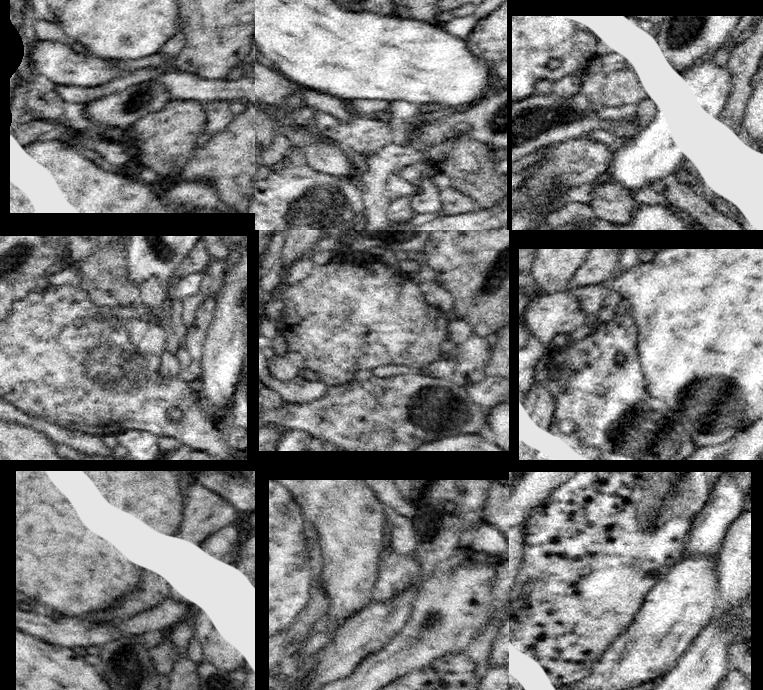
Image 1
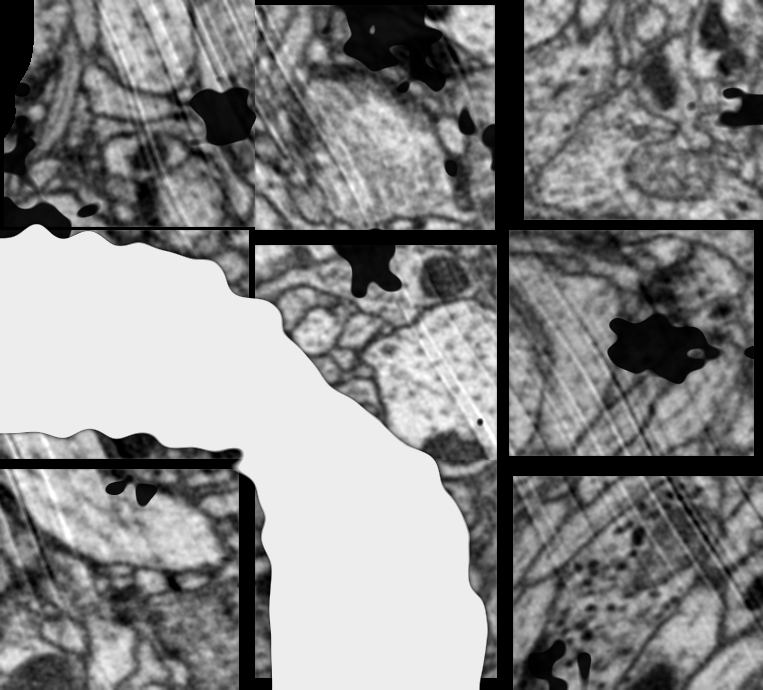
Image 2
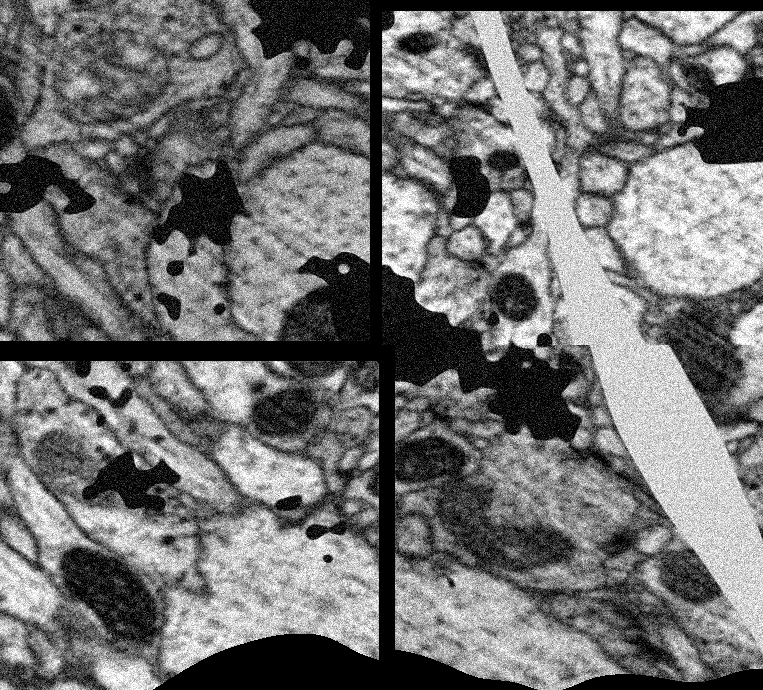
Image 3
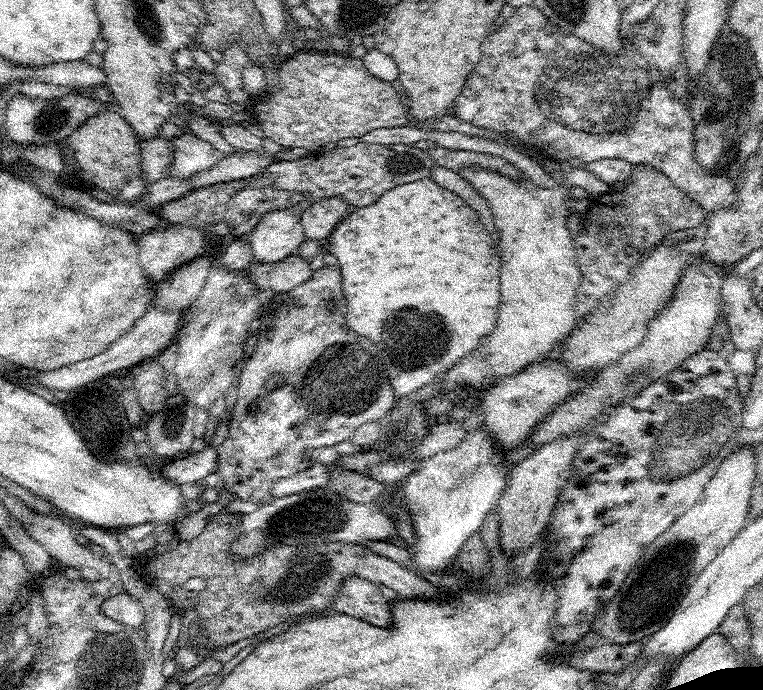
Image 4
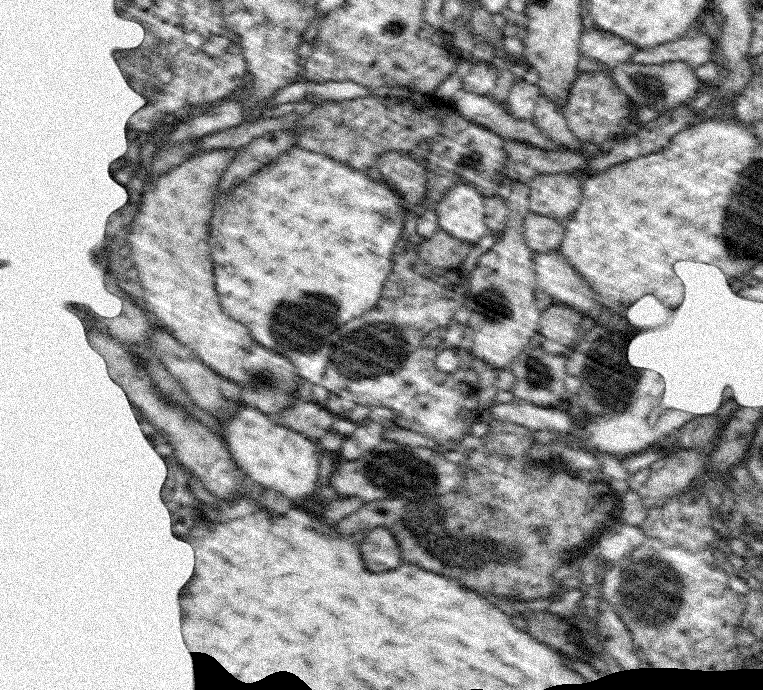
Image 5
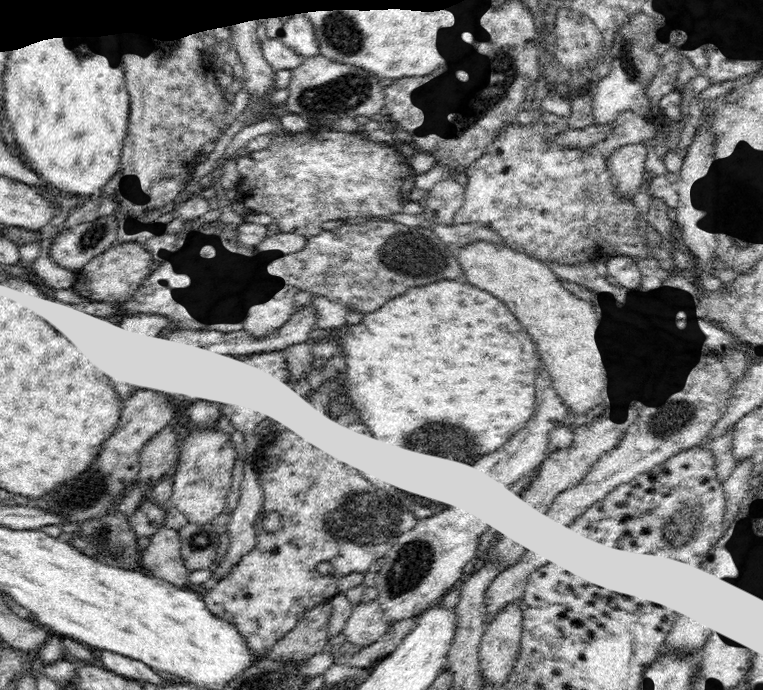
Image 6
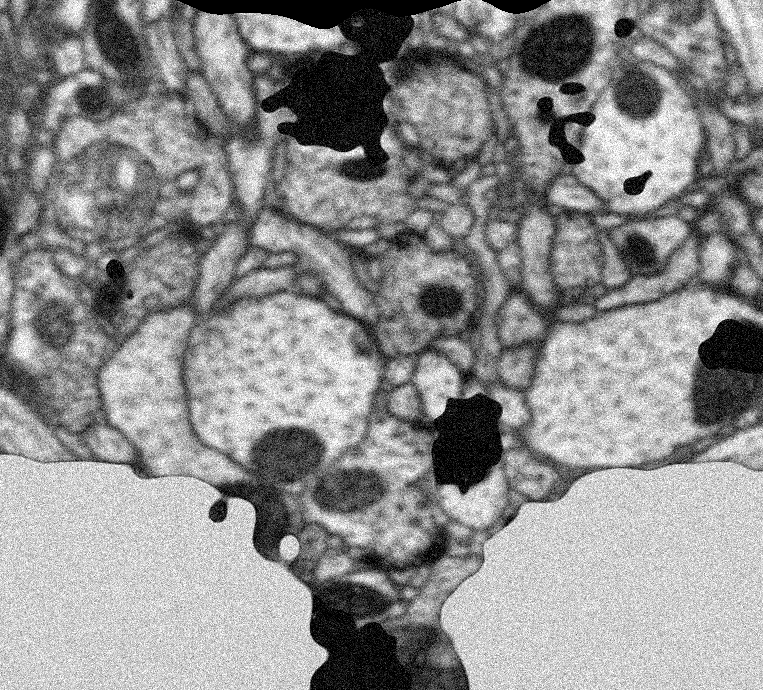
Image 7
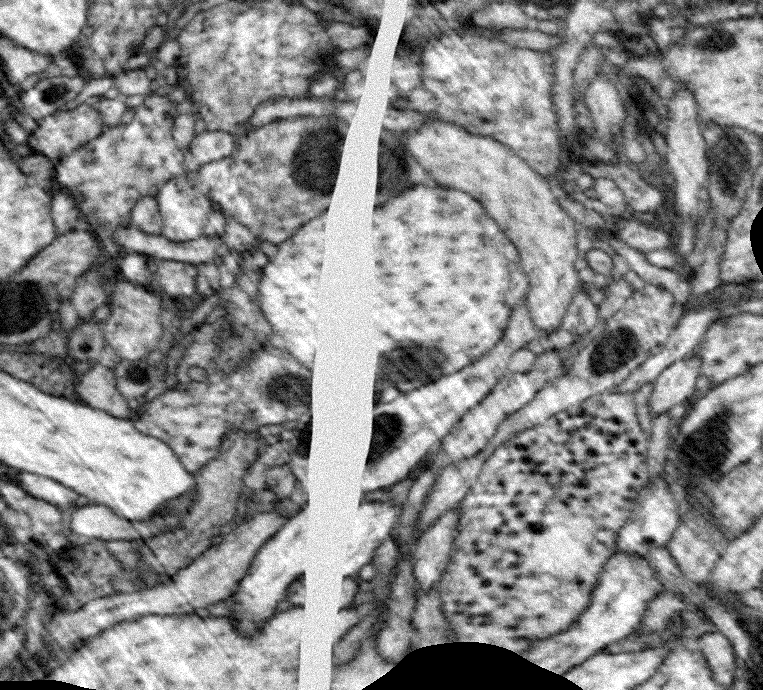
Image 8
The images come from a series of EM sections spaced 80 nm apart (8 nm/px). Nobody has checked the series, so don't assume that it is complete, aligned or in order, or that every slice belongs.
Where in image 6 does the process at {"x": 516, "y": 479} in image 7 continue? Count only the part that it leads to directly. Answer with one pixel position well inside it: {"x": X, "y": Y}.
{"x": 162, "y": 557}

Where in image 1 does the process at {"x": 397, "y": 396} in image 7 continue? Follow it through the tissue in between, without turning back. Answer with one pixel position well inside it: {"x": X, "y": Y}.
{"x": 550, "y": 315}

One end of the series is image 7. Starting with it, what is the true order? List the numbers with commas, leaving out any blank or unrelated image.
7, 3, 5, 4, 2, 1, 6, 8

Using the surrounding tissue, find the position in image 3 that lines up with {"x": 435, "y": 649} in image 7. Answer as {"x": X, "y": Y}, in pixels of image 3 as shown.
{"x": 502, "y": 507}

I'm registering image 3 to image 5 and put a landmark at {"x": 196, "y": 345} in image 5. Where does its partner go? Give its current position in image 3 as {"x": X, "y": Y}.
{"x": 205, "y": 386}

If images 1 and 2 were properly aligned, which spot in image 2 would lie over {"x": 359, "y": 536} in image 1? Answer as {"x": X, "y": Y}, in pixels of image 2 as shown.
{"x": 596, "y": 344}

